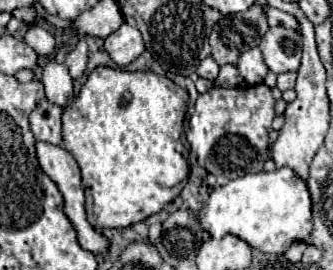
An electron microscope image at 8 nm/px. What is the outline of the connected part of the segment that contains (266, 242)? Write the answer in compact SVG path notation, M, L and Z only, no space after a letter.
M281 167L271 173L249 173L217 187L209 197L209 203L205 203L201 223L211 237L219 239L233 233L263 253L285 253L291 243L309 239L313 229L311 217L311 193L307 183L297 177L293 169Z

